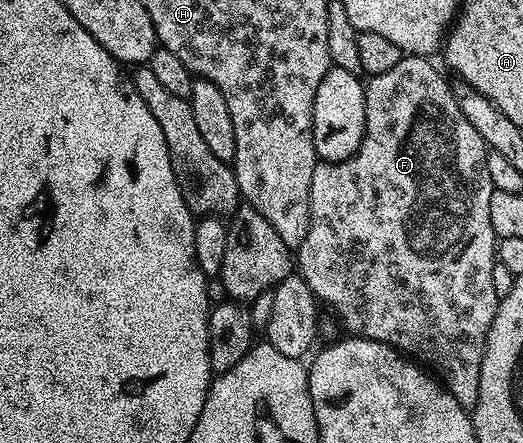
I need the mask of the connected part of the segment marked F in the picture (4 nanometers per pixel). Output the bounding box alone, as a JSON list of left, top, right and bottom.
[297,54,501,413]

